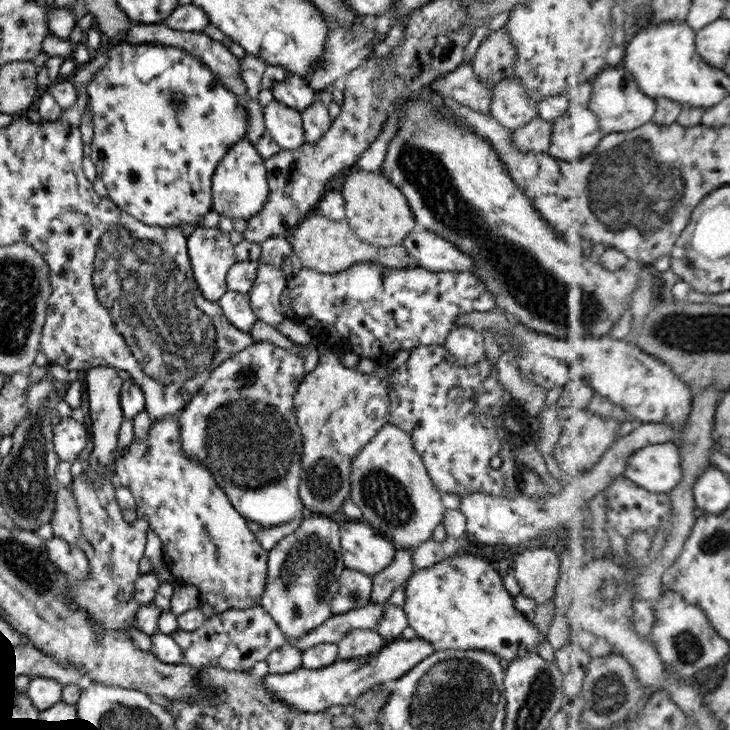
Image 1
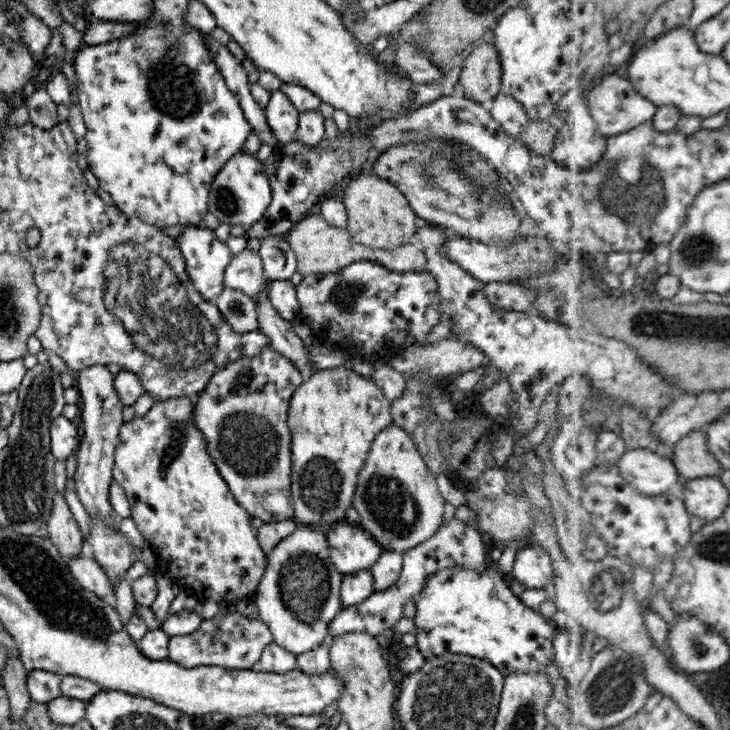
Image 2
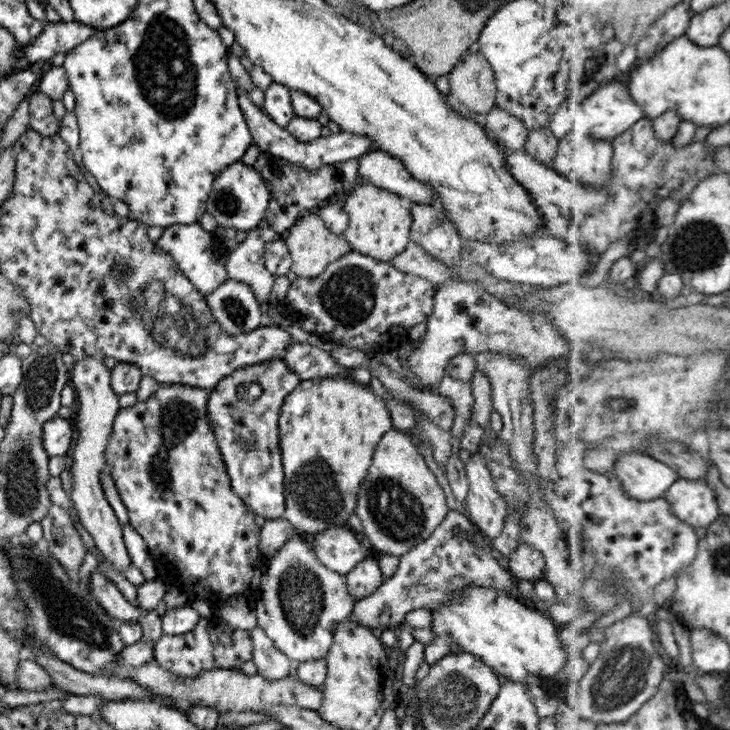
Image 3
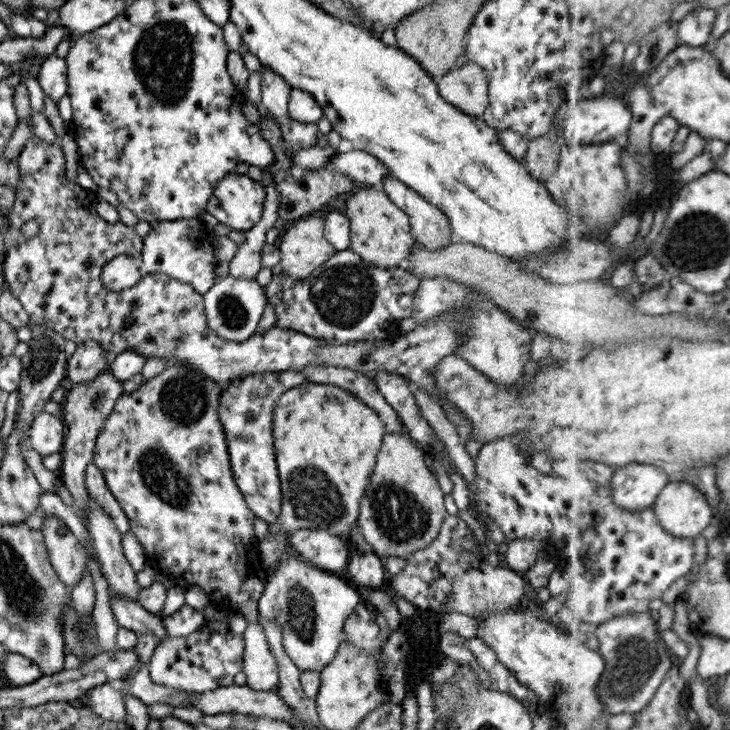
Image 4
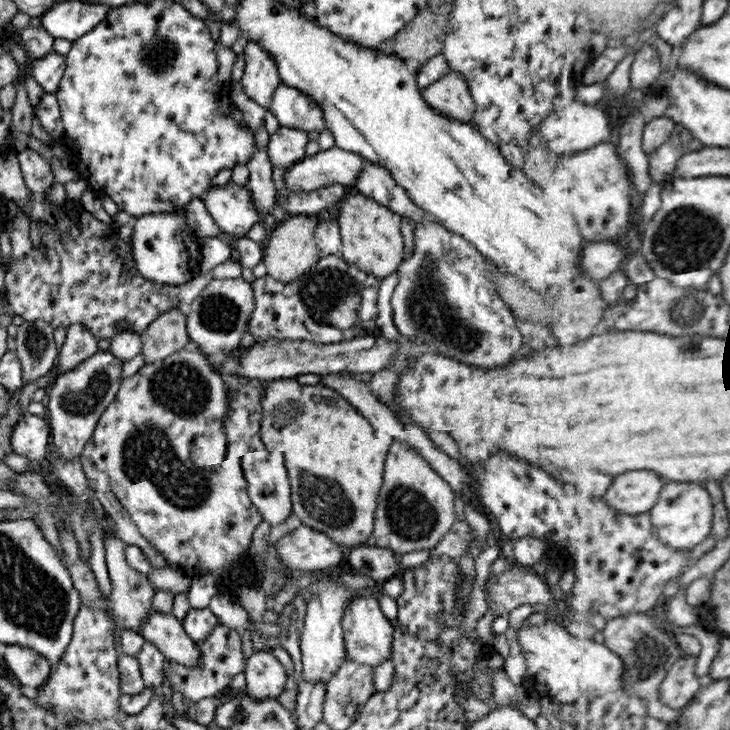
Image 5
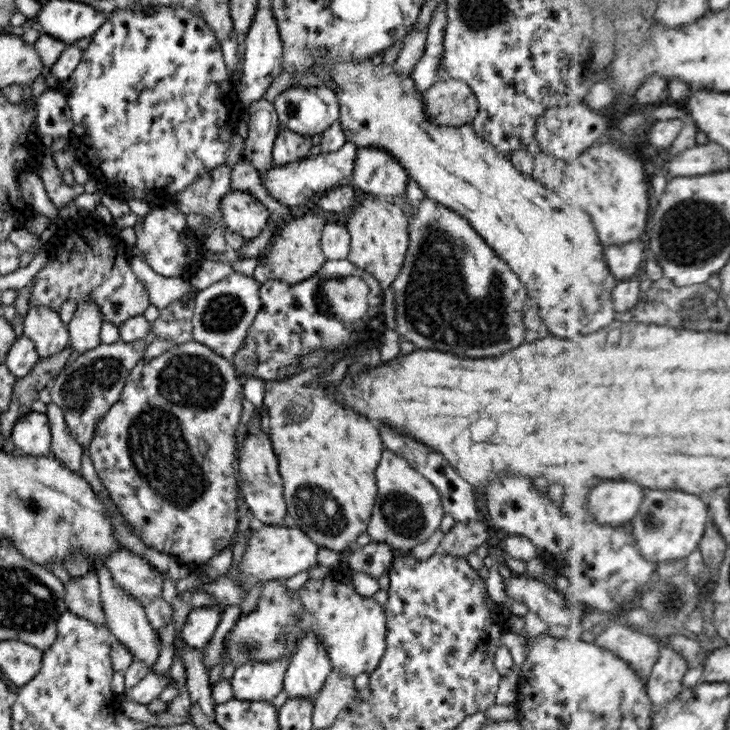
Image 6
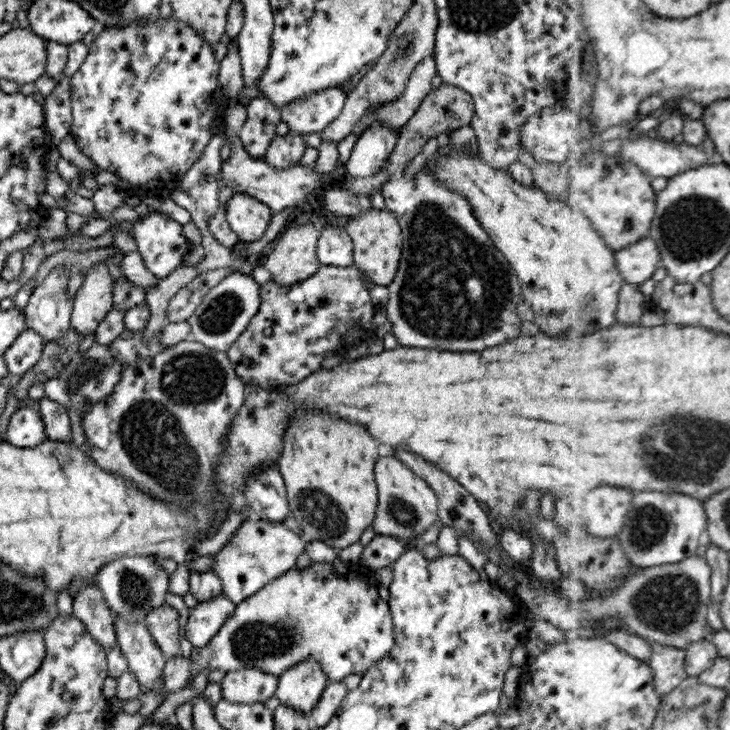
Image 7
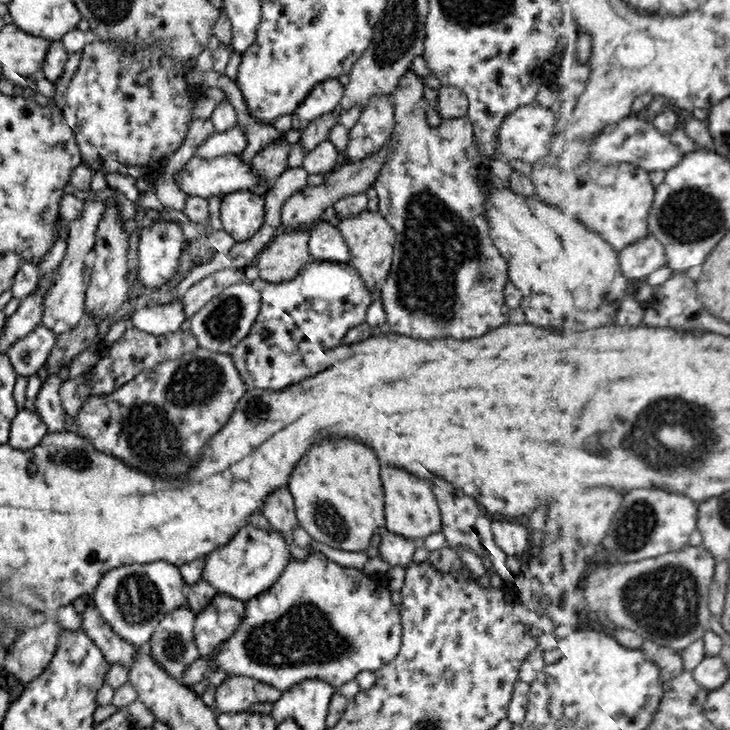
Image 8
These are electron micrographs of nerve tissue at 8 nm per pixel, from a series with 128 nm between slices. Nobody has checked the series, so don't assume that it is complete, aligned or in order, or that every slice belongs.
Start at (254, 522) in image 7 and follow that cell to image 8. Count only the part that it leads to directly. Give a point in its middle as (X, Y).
(251, 563)

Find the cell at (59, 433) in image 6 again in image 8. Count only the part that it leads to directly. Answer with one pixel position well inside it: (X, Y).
(48, 405)

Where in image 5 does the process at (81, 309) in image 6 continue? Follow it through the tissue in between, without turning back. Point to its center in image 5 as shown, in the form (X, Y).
(80, 345)

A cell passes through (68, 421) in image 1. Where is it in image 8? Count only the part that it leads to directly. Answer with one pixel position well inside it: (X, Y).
(28, 430)

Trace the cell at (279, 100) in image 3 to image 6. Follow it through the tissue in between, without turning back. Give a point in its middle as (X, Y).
(264, 61)

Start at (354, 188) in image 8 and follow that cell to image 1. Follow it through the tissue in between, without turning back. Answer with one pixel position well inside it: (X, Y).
(495, 60)

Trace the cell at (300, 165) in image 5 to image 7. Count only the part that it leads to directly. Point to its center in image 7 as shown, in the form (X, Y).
(279, 189)

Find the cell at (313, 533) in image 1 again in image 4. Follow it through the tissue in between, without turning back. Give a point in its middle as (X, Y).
(311, 605)

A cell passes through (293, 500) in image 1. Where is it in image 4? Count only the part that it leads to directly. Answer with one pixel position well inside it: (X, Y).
(247, 405)

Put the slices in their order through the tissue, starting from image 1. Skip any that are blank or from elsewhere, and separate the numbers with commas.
1, 2, 3, 4, 5, 6, 7, 8

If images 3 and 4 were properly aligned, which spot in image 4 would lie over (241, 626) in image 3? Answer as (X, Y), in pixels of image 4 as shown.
(241, 626)

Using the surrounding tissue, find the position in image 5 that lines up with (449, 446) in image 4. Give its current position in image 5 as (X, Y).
(457, 444)

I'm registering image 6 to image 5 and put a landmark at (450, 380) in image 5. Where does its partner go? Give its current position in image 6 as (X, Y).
(458, 378)

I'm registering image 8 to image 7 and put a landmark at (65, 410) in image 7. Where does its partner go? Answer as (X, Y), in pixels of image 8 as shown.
(71, 416)

